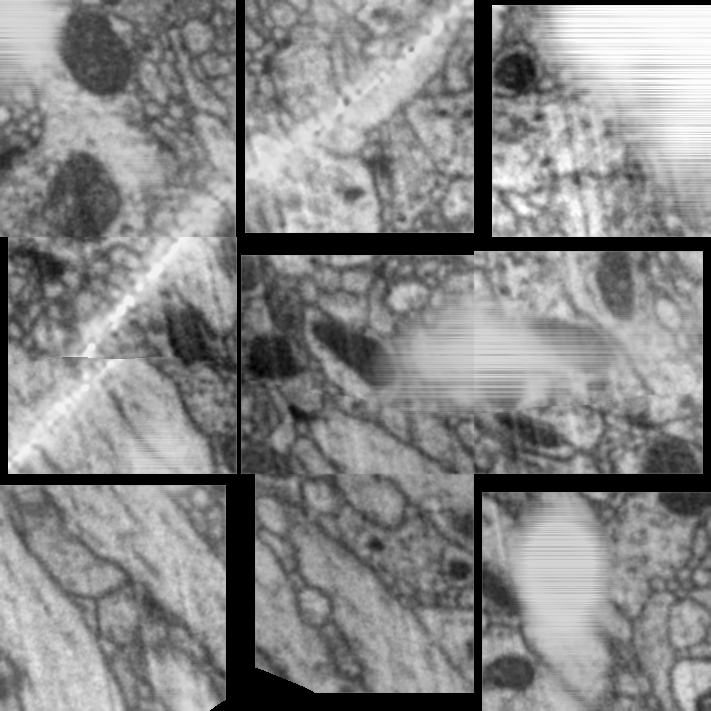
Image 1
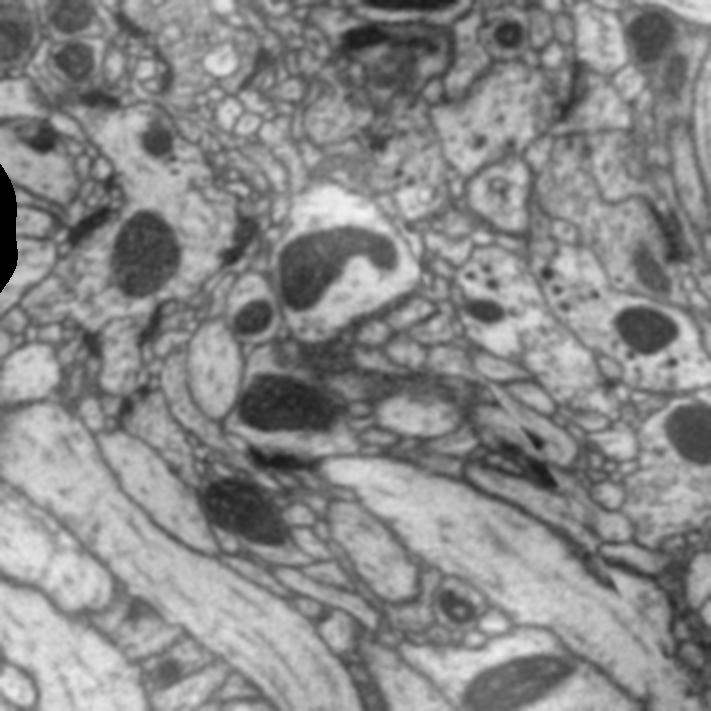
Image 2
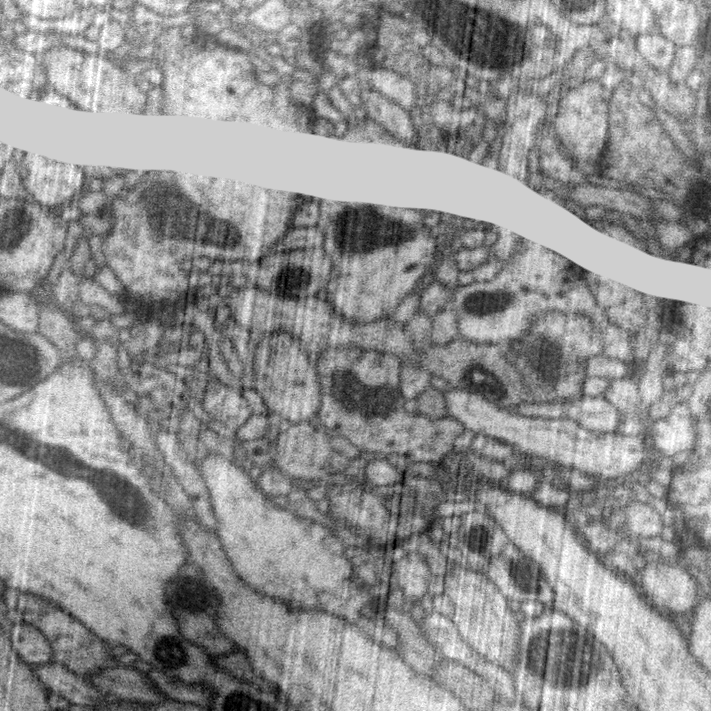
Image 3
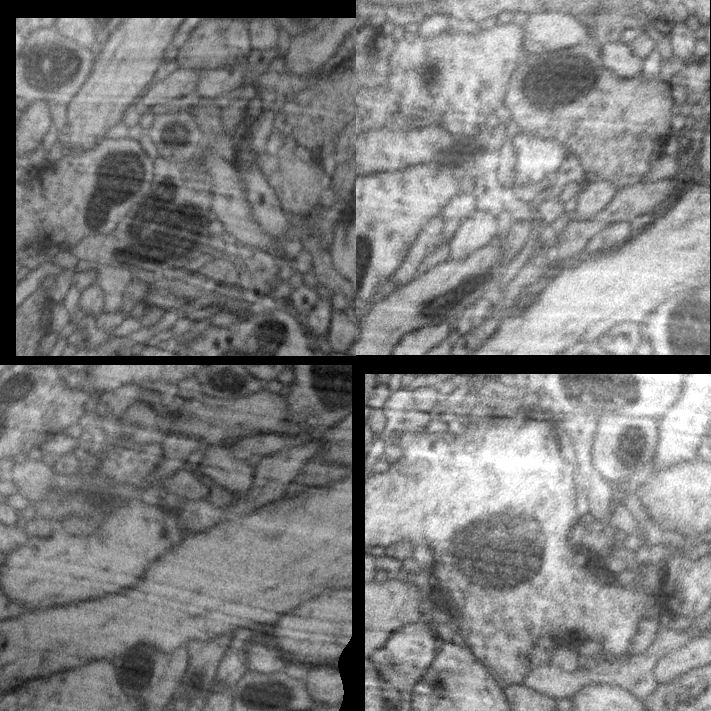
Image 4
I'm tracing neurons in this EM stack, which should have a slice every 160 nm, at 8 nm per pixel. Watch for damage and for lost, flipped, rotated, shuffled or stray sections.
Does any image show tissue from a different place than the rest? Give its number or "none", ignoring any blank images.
none

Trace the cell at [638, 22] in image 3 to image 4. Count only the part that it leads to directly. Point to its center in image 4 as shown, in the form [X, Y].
[182, 81]

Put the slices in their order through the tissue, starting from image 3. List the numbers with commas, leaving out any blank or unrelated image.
3, 4, 2, 1

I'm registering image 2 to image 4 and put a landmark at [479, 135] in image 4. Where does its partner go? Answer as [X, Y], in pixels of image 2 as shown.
[619, 385]

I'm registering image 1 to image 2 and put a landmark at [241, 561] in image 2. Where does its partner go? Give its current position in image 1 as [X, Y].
[216, 529]

